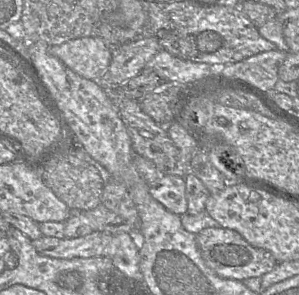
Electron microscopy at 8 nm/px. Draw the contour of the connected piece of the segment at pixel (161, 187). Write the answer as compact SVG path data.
M166 175L150 186L151 196L176 215L187 213L186 183L184 177Z

